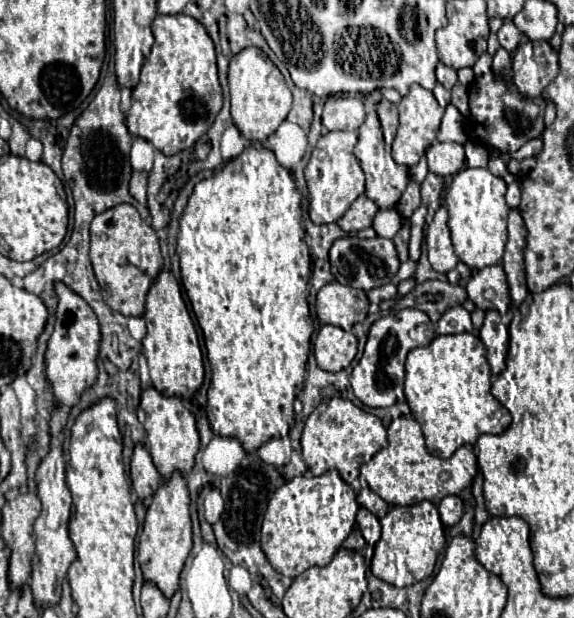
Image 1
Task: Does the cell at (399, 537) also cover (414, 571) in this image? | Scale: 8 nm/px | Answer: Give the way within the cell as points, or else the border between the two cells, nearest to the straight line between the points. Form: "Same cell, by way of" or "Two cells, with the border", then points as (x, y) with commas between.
Same cell, by way of (419, 561)

